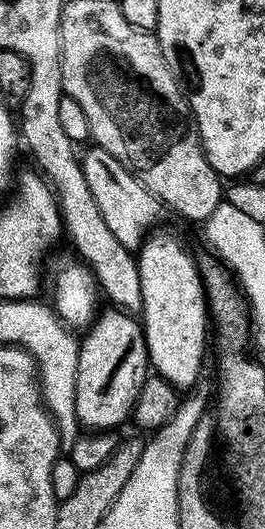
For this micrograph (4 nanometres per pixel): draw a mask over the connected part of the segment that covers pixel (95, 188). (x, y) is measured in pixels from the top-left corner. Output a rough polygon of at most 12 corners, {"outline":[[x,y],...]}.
{"outline":[[108,150],[81,157],[108,230],[137,250],[164,205]]}

